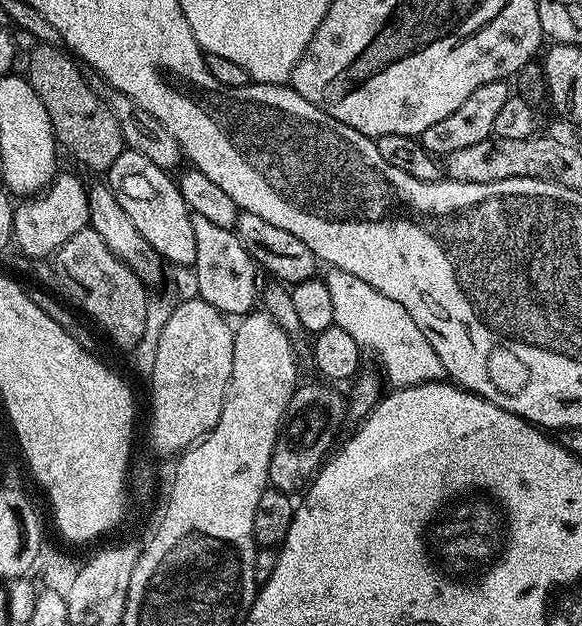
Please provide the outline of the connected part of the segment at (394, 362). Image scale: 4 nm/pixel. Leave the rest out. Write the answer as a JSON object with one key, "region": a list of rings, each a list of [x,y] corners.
{"region":[[[336,267],[326,272],[325,278],[329,285],[329,298],[333,301],[334,326],[345,329],[345,333],[357,341],[360,352],[367,354],[368,351],[379,362],[378,370],[386,382],[388,379],[392,383],[392,388],[437,383],[444,378],[441,357],[437,357],[425,333],[417,329],[417,321],[409,317],[405,305],[377,293],[373,285],[365,285],[365,281],[353,277],[353,273],[345,273]]]}

